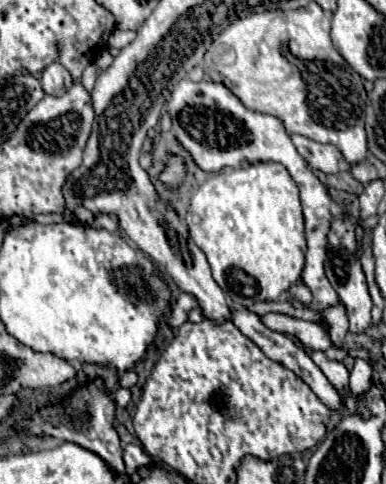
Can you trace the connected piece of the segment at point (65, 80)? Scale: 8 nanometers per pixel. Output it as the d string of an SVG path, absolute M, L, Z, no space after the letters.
M51 63L43 71L41 85L43 85L43 91L47 95L59 97L59 95L63 95L73 85L73 79L71 79L69 71L65 71L65 67L61 67L61 63Z

